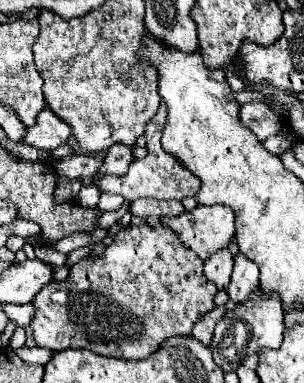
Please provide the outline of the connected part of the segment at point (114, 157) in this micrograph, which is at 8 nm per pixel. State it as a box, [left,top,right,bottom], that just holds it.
[96,145,132,177]

